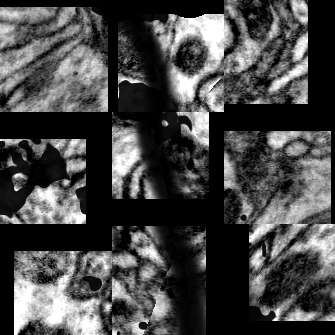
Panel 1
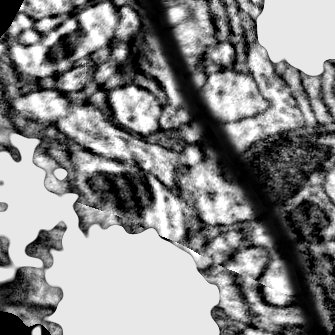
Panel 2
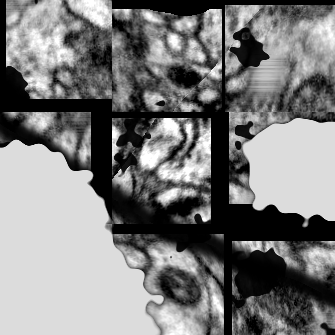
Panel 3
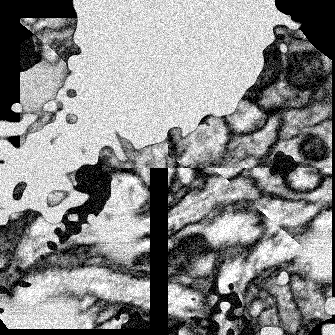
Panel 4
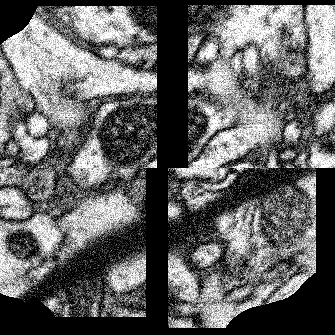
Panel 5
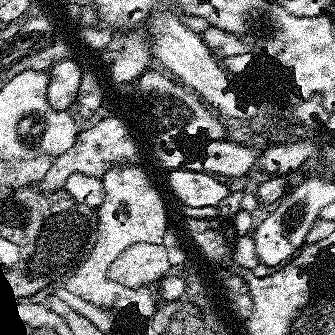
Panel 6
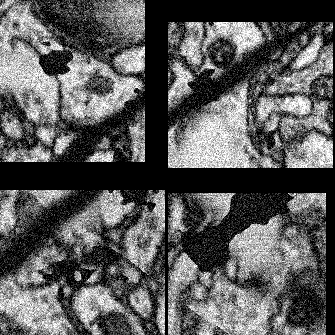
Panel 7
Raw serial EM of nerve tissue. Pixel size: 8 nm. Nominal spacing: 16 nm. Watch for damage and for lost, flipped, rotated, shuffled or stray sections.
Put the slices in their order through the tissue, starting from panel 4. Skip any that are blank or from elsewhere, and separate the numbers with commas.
4, 7, 2, 6, 3, 1, 5

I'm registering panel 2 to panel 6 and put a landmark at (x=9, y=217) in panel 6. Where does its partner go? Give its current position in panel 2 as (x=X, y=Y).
(x=314, y=220)

